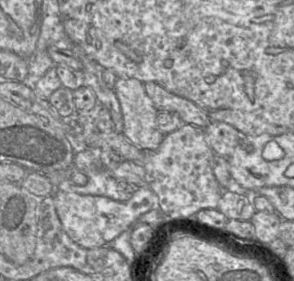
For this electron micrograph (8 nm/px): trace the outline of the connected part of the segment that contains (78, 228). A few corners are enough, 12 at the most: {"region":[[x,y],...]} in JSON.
{"region":[[137,187],[119,202],[56,189],[62,228],[83,248],[113,241],[159,210],[157,195]]}

